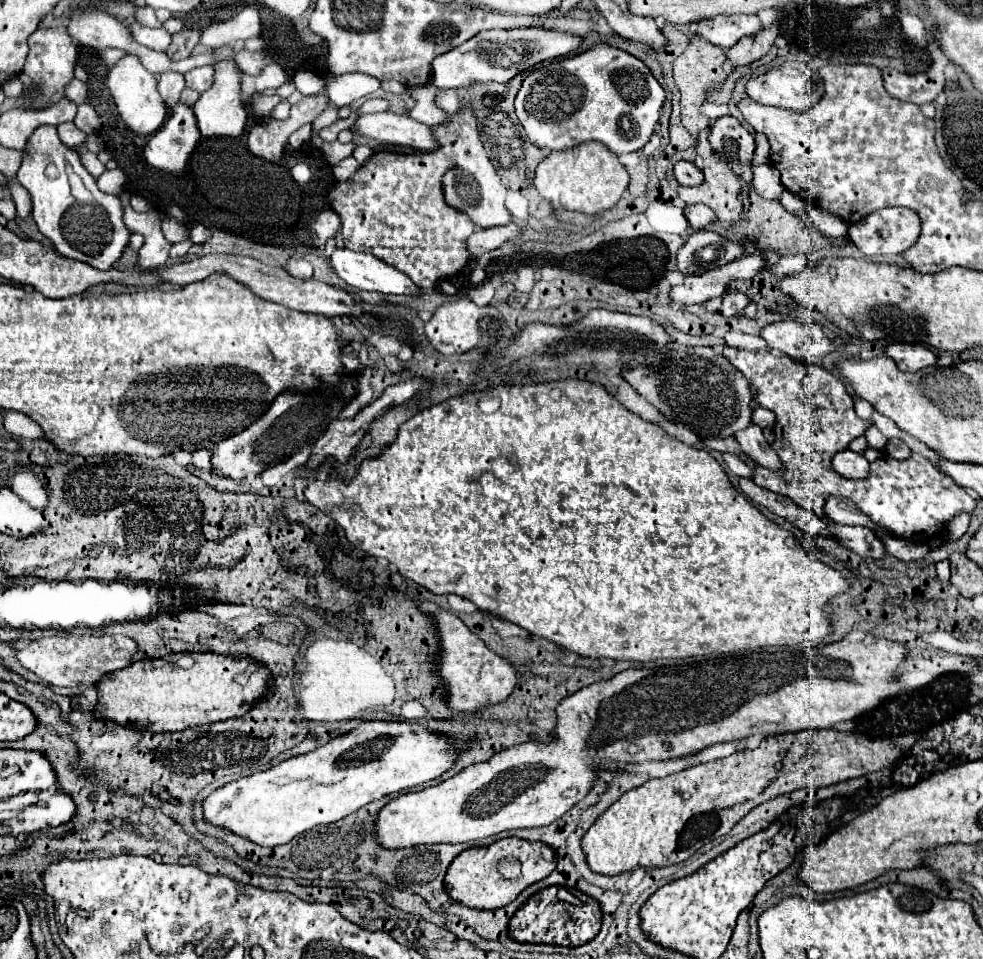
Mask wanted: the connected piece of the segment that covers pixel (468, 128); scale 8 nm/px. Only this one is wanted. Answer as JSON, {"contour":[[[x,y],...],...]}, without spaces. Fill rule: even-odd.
{"contour":[[[462,110],[454,116],[450,116],[448,124],[432,128],[434,136],[438,138],[440,146],[444,148],[446,154],[452,154],[456,158],[456,165],[451,169],[450,174],[444,180],[444,194],[448,206],[468,214],[474,224],[480,228],[494,228],[494,226],[504,226],[512,222],[512,216],[506,208],[506,186],[502,184],[500,176],[496,174],[476,128],[476,118],[472,110]],[[478,220],[484,220],[488,224],[480,224]]]}

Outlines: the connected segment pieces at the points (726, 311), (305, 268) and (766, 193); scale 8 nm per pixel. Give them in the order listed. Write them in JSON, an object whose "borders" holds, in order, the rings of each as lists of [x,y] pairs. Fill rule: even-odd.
{"borders":[[[[734,292],[734,294],[724,294],[724,300],[722,300],[722,310],[720,314],[730,318],[730,316],[738,316],[744,312],[744,308],[750,304],[750,298],[742,292]]],[[[290,256],[288,262],[286,262],[286,266],[284,266],[284,270],[286,270],[290,276],[300,278],[300,280],[308,280],[308,278],[312,278],[312,264],[306,262],[306,260],[302,260],[302,258],[294,258],[294,256]]],[[[772,164],[754,166],[752,186],[762,198],[770,198],[770,200],[778,200],[780,194],[784,192],[784,184],[778,176],[778,170]]]]}

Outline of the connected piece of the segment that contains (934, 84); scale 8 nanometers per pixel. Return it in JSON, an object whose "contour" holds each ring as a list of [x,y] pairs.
{"contour":[[[929,32],[925,36],[928,40],[928,51],[932,57],[930,70],[922,74],[906,74],[890,68],[880,68],[882,78],[884,78],[884,88],[890,96],[912,102],[912,104],[926,104],[934,102],[936,96],[944,88],[944,66],[948,64],[948,59],[939,49]]]}

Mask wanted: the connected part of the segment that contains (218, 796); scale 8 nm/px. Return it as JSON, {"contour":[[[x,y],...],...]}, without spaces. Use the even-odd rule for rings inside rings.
{"contour":[[[362,722],[352,732],[338,736],[308,754],[292,756],[264,772],[224,784],[222,788],[214,790],[206,800],[202,800],[202,812],[206,822],[218,828],[226,828],[228,832],[246,838],[258,846],[272,848],[288,844],[294,836],[314,826],[332,824],[386,794],[396,794],[436,780],[456,762],[460,752],[462,746],[454,744],[452,738],[430,734],[418,722]]]}

